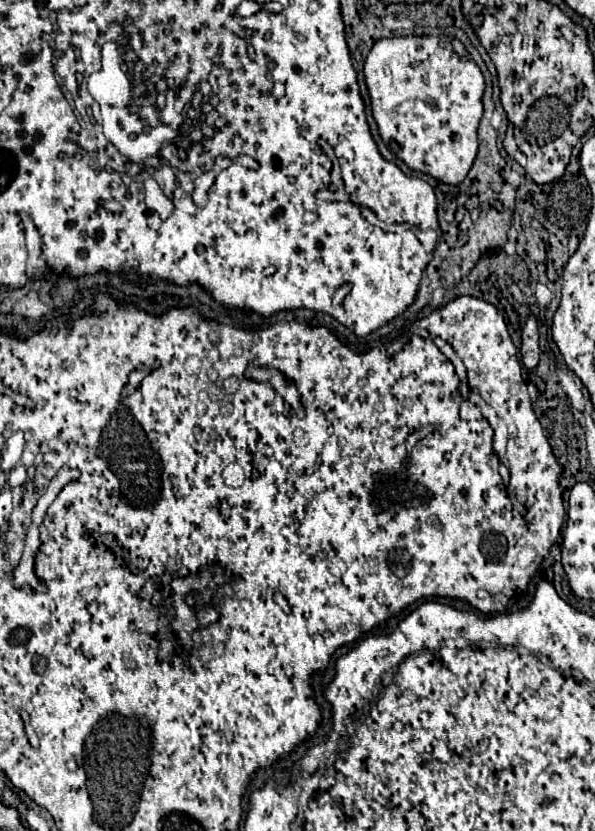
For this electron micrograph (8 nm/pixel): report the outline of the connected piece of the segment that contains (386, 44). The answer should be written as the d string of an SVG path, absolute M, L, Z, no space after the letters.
M405 36L377 40L365 58L363 72L371 96L373 118L383 142L389 144L395 140L399 144L397 158L411 170L429 174L449 186L461 184L477 156L477 126L483 114L481 96L485 80L477 64L471 58L461 60L453 50L443 48L437 36Z

